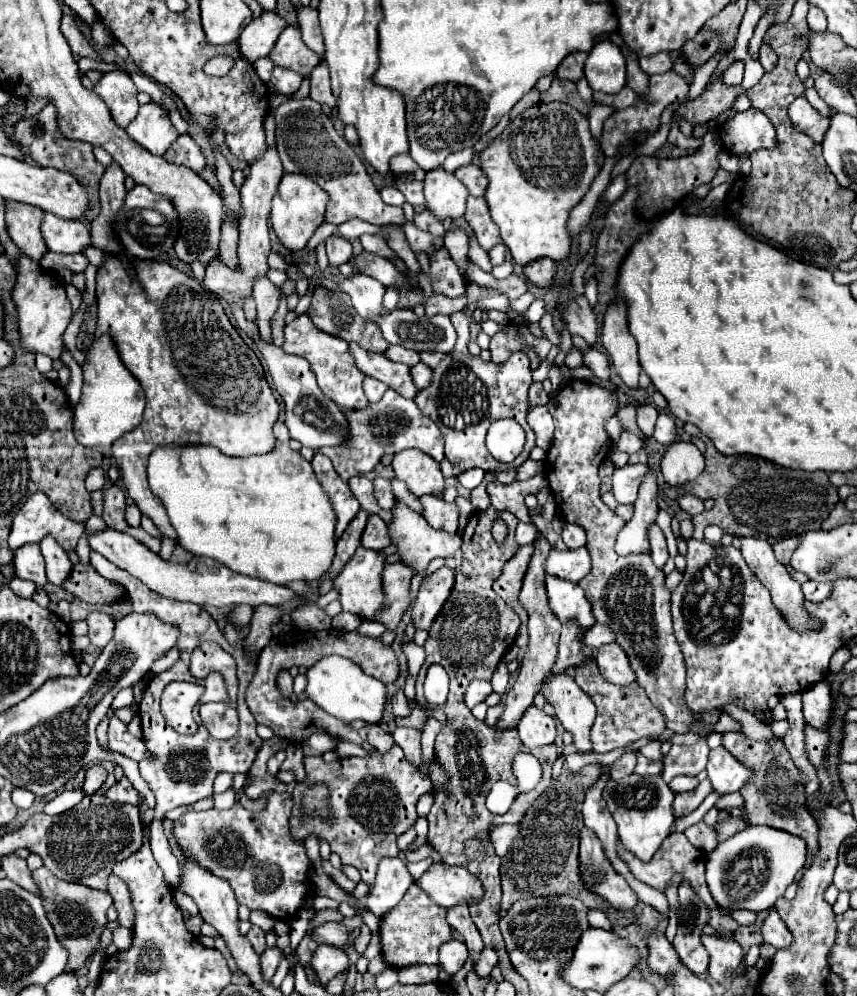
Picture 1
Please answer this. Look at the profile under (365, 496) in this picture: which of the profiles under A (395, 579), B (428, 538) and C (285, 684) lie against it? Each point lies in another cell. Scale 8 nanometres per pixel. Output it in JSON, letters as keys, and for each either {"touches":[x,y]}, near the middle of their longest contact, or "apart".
{"A":"apart","B":{"touches":[392,518]},"C":"apart"}

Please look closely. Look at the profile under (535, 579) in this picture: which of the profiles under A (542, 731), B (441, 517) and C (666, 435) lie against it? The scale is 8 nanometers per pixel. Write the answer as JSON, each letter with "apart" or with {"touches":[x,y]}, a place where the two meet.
{"A":{"touches":[522,715]},"B":"apart","C":"apart"}

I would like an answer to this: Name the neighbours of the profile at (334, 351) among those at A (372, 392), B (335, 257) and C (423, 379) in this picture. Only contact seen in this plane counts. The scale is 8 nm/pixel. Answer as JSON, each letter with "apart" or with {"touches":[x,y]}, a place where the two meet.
{"A":{"touches":[364,392]},"B":"apart","C":"apart"}

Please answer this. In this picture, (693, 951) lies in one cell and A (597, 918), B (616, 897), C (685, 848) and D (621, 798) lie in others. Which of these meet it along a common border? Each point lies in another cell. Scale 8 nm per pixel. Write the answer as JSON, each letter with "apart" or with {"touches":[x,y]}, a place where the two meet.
{"A":"apart","B":"apart","C":{"touches":[697,894]},"D":"apart"}

